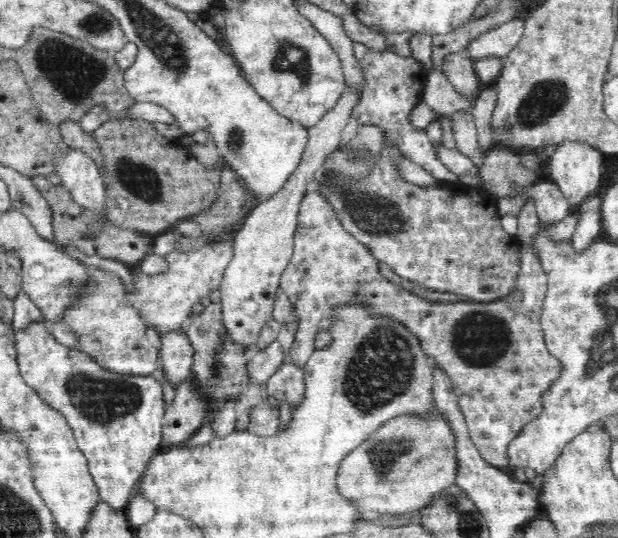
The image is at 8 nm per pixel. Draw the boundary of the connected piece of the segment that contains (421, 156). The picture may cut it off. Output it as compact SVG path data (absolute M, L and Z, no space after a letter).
M354 42L354 56L358 60L366 84L361 94L358 106L354 108L351 116L361 125L378 127L386 132L398 145L398 149L414 164L422 166L434 178L445 182L455 180L456 175L439 160L425 131L412 127L409 121L411 112L423 100L428 73L422 69L422 64L414 60L414 56L405 58L390 49L374 50L361 42Z

